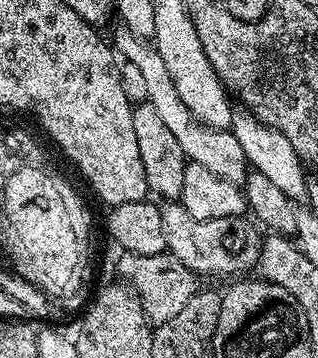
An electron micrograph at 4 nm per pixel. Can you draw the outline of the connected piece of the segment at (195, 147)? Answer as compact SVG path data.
M118 25L114 31L114 39L112 38L112 47L125 62L140 69L148 89L145 102L150 103L152 109L156 109L156 114L162 118L164 125L168 125L168 130L176 136L176 141L180 141L180 149L184 149L187 160L196 165L204 165L204 169L216 173L216 177L224 177L229 183L245 184L248 164L244 157L244 149L240 149L240 141L236 141L233 131L206 127L192 117L184 101L180 101L180 93L176 93L172 85L172 73L168 73L168 65L164 65L153 42L136 37L125 25Z

